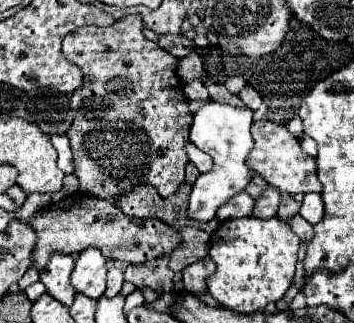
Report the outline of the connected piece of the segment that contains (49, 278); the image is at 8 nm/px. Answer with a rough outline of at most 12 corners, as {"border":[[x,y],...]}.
{"border":[[53,253],[39,281],[47,293],[71,307],[71,255]]}

